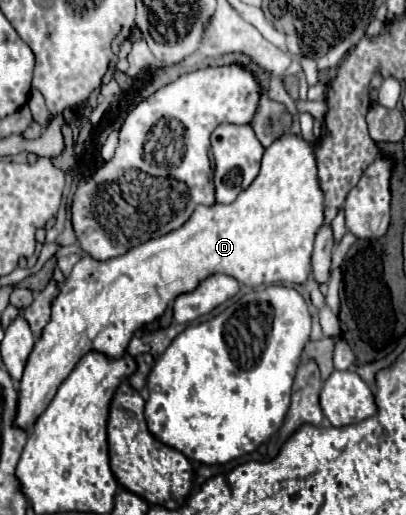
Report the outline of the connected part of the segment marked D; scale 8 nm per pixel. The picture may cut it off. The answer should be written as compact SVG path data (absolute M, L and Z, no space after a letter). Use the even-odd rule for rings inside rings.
M281 134L281 138L275 138L273 144L265 150L259 176L231 204L197 206L193 216L181 228L135 246L123 256L105 262L95 260L89 254L83 256L73 266L69 278L61 284L61 290L51 308L51 322L45 326L43 336L35 342L35 348L25 366L25 374L19 382L17 424L25 430L31 430L35 420L53 400L59 384L71 374L81 356L85 356L89 350L99 350L111 358L123 356L133 332L139 326L159 318L169 302L175 300L175 296L195 290L197 284L211 274L227 274L249 288L261 284L269 286L275 282L305 284L311 272L313 240L323 222L325 196L317 178L315 142L307 142L297 134Z

